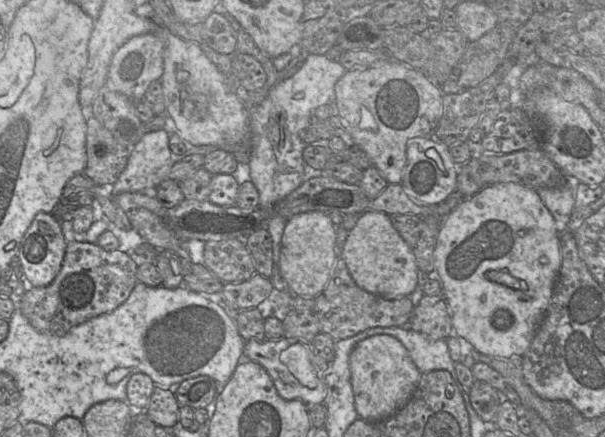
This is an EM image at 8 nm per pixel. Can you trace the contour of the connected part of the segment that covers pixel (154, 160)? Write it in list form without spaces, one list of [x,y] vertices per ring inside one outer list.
[[[158,130],[143,134],[141,139],[135,144],[129,155],[127,164],[112,186],[102,186],[110,188],[110,195],[114,196],[123,192],[150,192],[152,193],[157,186],[165,179],[168,179],[168,173],[171,168],[171,162],[175,157],[172,155],[169,148],[169,135],[164,130]]]

